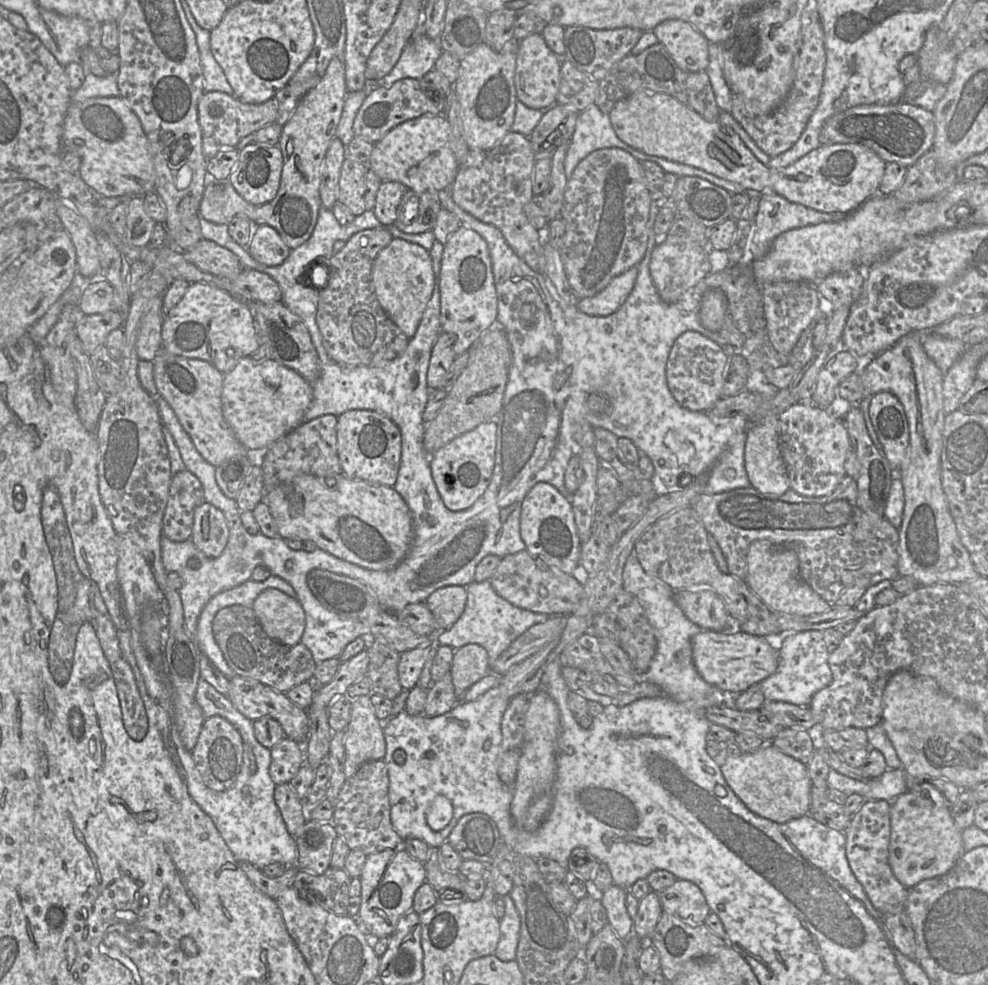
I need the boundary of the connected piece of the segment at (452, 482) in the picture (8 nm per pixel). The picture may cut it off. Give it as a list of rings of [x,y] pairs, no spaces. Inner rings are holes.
[[[493,419],[458,436],[430,457],[432,478],[448,509],[451,511],[465,510],[484,493],[492,478],[496,445],[497,423]]]

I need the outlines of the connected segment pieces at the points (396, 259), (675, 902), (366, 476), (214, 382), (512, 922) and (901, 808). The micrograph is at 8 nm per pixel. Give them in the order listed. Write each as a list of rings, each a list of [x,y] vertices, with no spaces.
[[[393,238],[373,263],[372,281],[377,300],[386,315],[411,339],[434,290],[435,276],[429,251],[416,243]]]
[[[677,879],[659,894],[662,911],[688,924],[703,924],[711,912],[701,889],[689,880]]]
[[[350,410],[337,417],[336,437],[338,458],[346,477],[394,486],[401,459],[401,433],[392,420],[370,410]]]
[[[163,349],[152,363],[159,395],[171,406],[197,451],[208,463],[217,467],[231,458],[247,456],[249,449],[239,442],[223,417],[224,374],[206,361],[171,355]]]
[[[510,894],[502,898],[505,903],[505,915],[500,920],[500,939],[494,955],[501,961],[511,961],[516,959],[521,923]]]
[[[937,791],[909,792],[899,795],[891,801],[891,835],[889,842],[889,864],[898,881],[910,889],[919,882],[935,878],[949,872],[965,852],[962,841],[962,830],[959,829],[950,812],[950,809],[937,801],[940,794]]]

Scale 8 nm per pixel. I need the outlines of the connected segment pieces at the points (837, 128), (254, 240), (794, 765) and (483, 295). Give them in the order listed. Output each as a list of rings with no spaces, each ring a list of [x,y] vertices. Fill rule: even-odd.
[[[900,101],[859,105],[838,113],[825,123],[819,140],[821,145],[861,144],[872,149],[886,163],[895,162],[908,168],[933,148],[935,131],[933,112]]]
[[[269,225],[256,227],[247,250],[257,262],[266,266],[281,265],[291,251],[279,233]]]
[[[769,743],[752,753],[727,756],[721,771],[733,792],[757,816],[786,823],[809,814],[812,781],[807,766]]]
[[[461,225],[448,238],[442,253],[439,288],[441,330],[456,336],[453,350],[457,357],[467,352],[479,337],[492,326],[499,325],[497,323],[498,307],[491,256],[487,242],[479,233]]]

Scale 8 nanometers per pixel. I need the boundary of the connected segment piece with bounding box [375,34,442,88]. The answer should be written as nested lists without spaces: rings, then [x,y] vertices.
[[[425,34],[414,37],[411,35],[393,69],[375,83],[390,88],[400,79],[421,79],[434,69],[434,64],[441,53],[438,40],[432,40]]]

